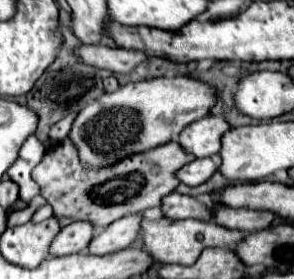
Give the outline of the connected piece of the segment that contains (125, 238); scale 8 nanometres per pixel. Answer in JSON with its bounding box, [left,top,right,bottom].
[88,215,142,255]

